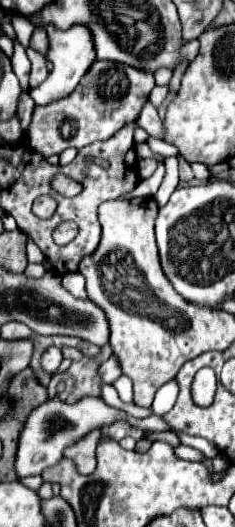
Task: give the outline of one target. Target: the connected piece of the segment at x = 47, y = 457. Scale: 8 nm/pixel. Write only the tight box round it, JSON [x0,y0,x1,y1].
[16,397,218,477]

